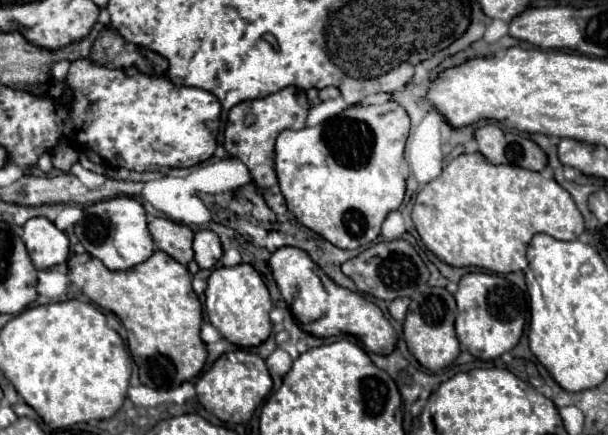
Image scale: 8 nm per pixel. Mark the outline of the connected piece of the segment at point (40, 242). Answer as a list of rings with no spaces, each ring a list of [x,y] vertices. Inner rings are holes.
[[[33,217],[23,225],[23,243],[37,269],[49,269],[65,263],[69,257],[69,239],[49,219]]]

